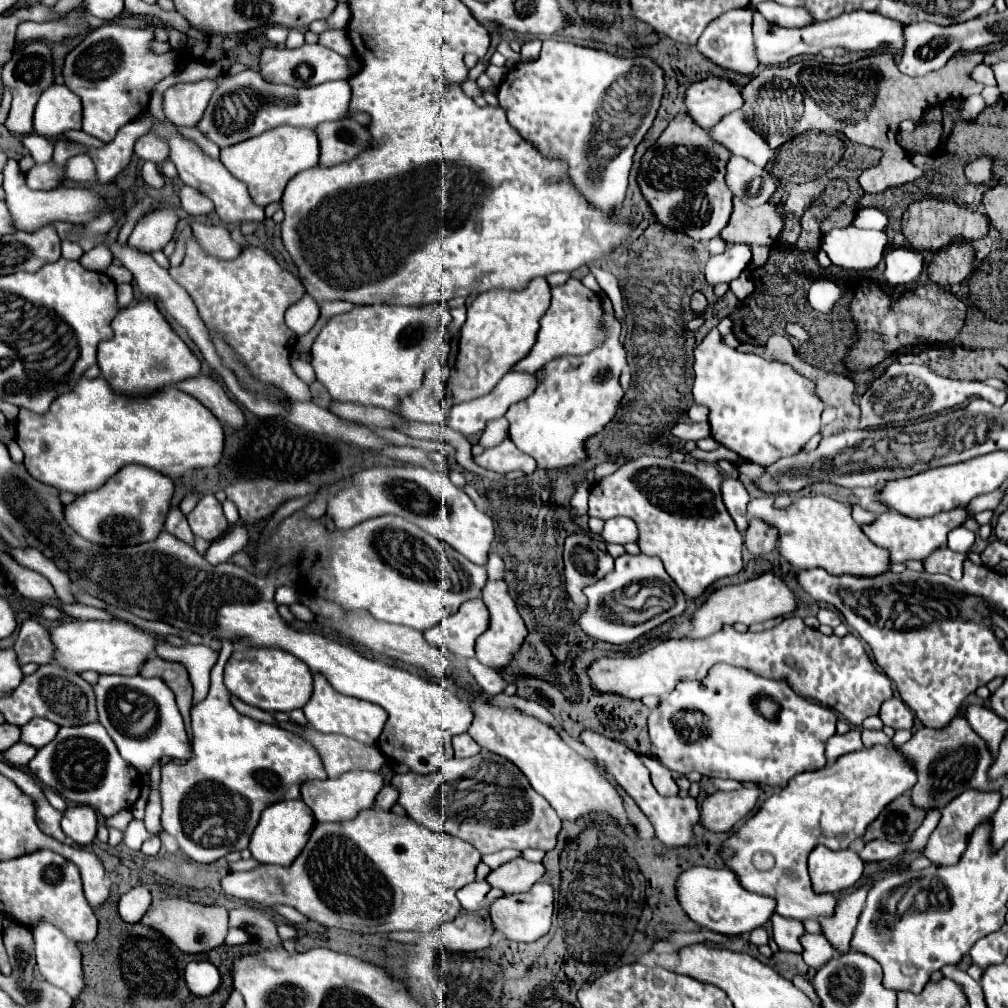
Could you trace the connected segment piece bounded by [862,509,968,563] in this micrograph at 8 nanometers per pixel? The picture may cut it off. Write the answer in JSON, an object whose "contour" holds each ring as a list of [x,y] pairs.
{"contour":[[[952,509],[948,513],[936,513],[932,517],[922,517],[922,519],[912,519],[912,517],[904,517],[902,513],[888,511],[878,515],[876,521],[862,525],[862,531],[874,545],[888,549],[892,563],[904,563],[908,559],[924,559],[938,547],[946,545],[948,531],[962,525],[966,517],[968,517],[966,509]]]}

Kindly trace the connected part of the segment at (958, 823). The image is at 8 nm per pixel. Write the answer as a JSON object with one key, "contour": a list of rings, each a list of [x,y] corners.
{"contour":[[[966,789],[960,797],[954,797],[942,809],[942,819],[938,827],[932,831],[928,845],[924,847],[924,855],[930,861],[934,861],[934,865],[954,865],[962,857],[968,845],[966,841],[972,835],[972,829],[976,829],[976,825],[990,819],[996,813],[1000,801],[1002,801],[1002,795],[998,791],[978,791],[978,789]]]}

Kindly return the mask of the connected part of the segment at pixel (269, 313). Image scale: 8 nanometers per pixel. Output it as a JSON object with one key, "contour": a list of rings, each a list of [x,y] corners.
{"contour":[[[194,235],[186,239],[182,265],[170,267],[170,273],[190,293],[202,321],[232,345],[256,379],[274,383],[292,399],[312,399],[308,385],[298,379],[290,367],[290,353],[296,335],[284,323],[286,309],[306,293],[300,279],[282,269],[278,261],[260,247],[248,247],[238,259],[224,261],[206,253]]]}

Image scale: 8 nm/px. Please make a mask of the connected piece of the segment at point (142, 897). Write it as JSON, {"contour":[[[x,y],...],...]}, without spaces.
{"contour":[[[144,885],[132,887],[128,893],[124,893],[120,897],[118,909],[120,909],[120,917],[126,923],[138,923],[142,919],[142,915],[148,911],[152,903],[152,895]]]}

